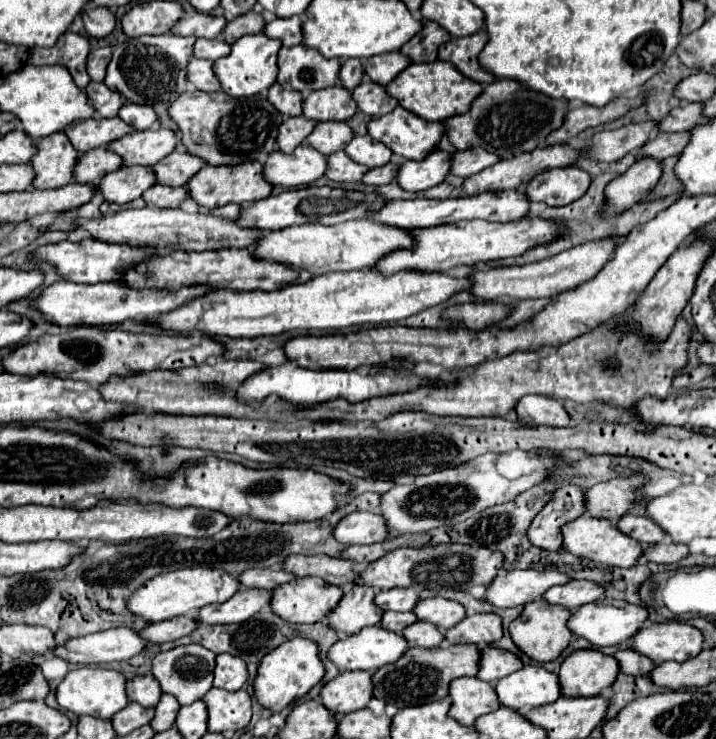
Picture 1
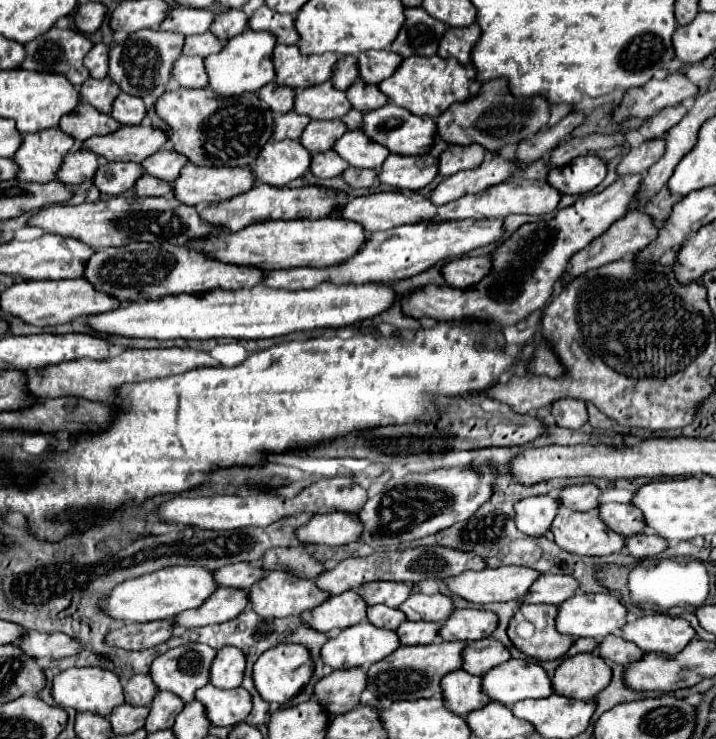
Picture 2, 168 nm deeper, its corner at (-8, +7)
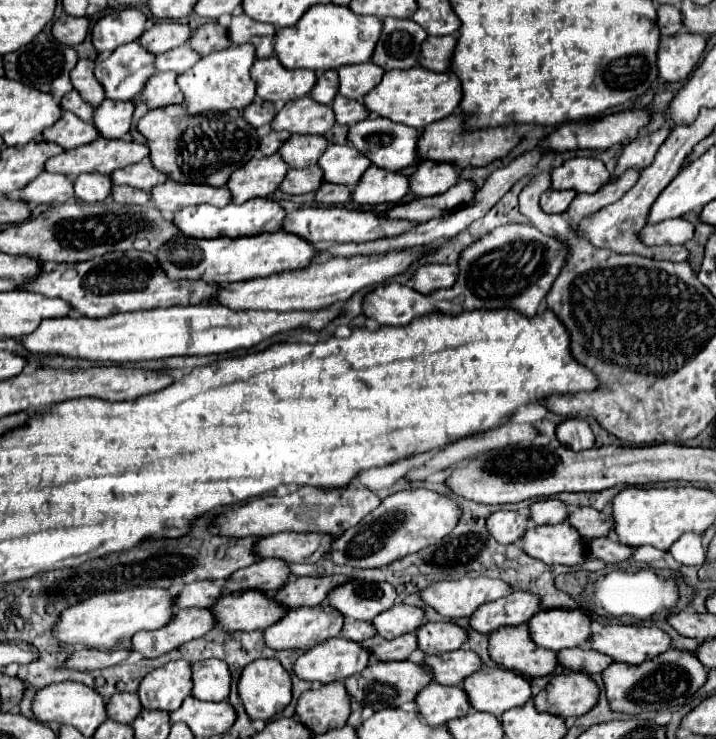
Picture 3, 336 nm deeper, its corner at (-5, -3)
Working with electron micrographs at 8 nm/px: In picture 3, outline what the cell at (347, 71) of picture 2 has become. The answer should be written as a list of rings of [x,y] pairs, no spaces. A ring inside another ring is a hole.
[[[325,71],[323,75],[319,75],[317,79],[317,85],[313,87],[311,91],[311,97],[319,103],[325,103],[325,105],[331,105],[335,95],[339,93],[339,75],[337,71]]]

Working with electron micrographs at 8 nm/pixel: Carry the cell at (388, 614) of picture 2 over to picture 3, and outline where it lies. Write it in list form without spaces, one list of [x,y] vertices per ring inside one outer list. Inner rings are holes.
[[[347,621],[341,635],[345,639],[363,641],[363,639],[369,639],[369,637],[377,635],[377,631],[375,631],[375,625],[371,621],[367,621],[367,623],[363,623],[363,621]]]

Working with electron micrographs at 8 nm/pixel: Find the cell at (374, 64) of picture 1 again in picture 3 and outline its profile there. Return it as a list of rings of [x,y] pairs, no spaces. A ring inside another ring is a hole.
[[[371,61],[359,65],[347,65],[339,69],[339,91],[347,99],[363,101],[363,97],[381,81],[383,69]]]

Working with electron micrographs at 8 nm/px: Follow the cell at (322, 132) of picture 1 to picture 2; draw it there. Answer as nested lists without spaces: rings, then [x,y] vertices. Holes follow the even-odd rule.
[[[310,121],[300,141],[310,153],[320,153],[332,149],[334,141],[338,141],[346,131],[348,129],[342,121]]]

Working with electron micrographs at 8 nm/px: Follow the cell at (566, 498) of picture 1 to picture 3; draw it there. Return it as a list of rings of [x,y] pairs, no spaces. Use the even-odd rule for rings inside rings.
[[[497,511],[487,519],[487,527],[499,543],[519,543],[523,531],[529,529],[529,515],[519,511]]]

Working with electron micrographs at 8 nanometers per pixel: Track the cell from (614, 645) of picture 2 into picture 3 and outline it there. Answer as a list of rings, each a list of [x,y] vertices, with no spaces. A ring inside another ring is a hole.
[[[589,647],[563,649],[563,651],[559,651],[559,661],[567,671],[583,671],[589,675],[603,673],[605,667],[615,663],[613,659],[607,659],[607,655],[603,655],[599,651],[591,651]]]

